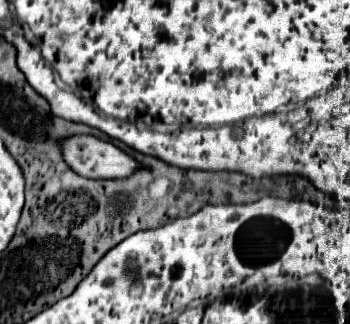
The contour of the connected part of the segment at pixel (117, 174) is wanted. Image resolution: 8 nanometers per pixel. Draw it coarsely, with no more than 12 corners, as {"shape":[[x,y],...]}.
{"shape":[[76,134],[60,142],[84,178],[126,178],[140,164],[110,142]]}

